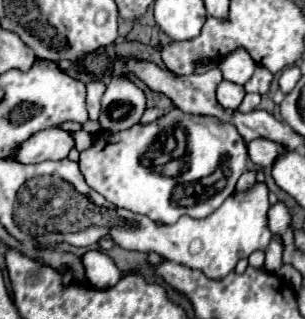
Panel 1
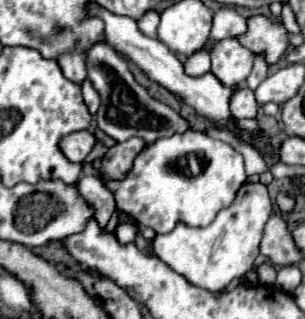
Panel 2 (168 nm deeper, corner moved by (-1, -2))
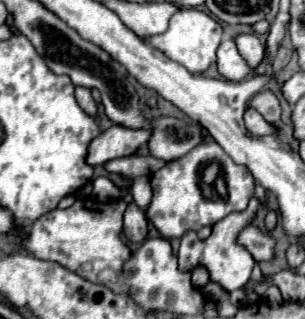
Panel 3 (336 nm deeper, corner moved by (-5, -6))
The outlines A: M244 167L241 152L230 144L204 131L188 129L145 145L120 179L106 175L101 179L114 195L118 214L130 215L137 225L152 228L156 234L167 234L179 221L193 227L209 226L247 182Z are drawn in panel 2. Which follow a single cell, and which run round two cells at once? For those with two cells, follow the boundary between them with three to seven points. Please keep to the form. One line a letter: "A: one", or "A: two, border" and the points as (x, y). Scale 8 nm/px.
A: one

